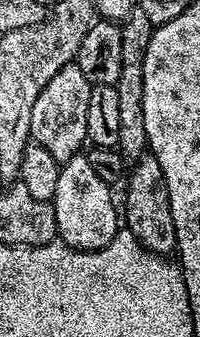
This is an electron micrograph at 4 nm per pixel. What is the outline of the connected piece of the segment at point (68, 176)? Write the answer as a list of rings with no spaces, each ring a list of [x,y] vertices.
[[[86,154],[73,156],[60,167],[53,198],[58,236],[63,244],[80,252],[99,252],[120,230],[120,208],[114,205],[111,185],[93,168]]]

